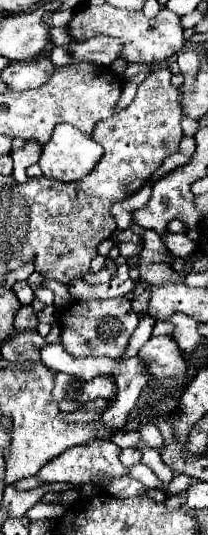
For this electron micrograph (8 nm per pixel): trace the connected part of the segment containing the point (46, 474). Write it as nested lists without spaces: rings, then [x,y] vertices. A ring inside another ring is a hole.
[[[108,440],[86,442],[82,446],[72,446],[70,450],[62,452],[58,458],[50,460],[46,466],[42,466],[42,470],[38,470],[38,474],[34,478],[40,482],[46,482],[46,484],[52,484],[52,482],[68,482],[74,486],[94,484],[104,490],[106,482],[112,482],[114,478],[128,476],[128,468],[120,462],[118,456],[120,456],[120,448]]]

